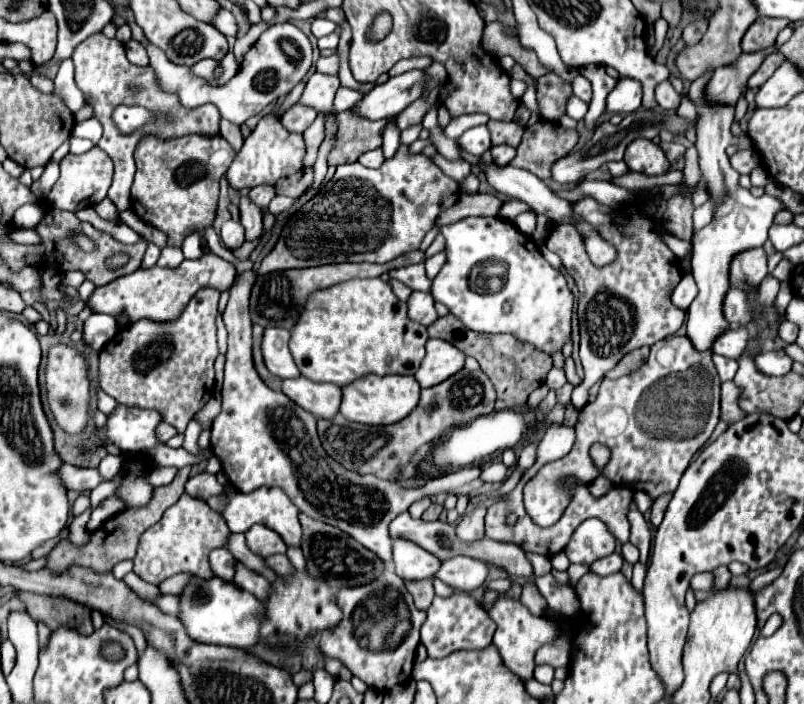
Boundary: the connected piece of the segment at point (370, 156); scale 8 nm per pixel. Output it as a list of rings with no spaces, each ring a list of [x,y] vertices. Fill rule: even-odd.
[[[381,148],[371,150],[371,152],[359,156],[359,162],[361,162],[363,166],[367,166],[367,168],[379,168],[379,166],[383,164],[383,160],[385,160],[385,158],[383,158],[383,150],[381,150]]]

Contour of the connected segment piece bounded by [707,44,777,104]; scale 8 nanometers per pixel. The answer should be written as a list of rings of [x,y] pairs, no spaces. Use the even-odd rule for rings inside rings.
[[[777,46],[759,52],[743,52],[735,64],[729,66],[719,66],[713,74],[713,78],[707,84],[707,96],[711,100],[721,100],[725,104],[735,104],[747,86],[747,80],[751,74],[757,72],[757,68],[763,64],[763,60],[773,54]]]

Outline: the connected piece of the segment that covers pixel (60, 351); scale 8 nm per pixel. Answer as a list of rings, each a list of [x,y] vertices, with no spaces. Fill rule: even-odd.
[[[55,344],[49,350],[47,360],[47,398],[49,408],[59,422],[59,426],[71,434],[81,434],[87,422],[87,408],[89,408],[89,380],[87,380],[87,366],[81,352],[75,350],[73,344]]]

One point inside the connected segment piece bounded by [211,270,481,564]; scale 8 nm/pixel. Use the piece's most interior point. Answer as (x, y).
(254, 436)

